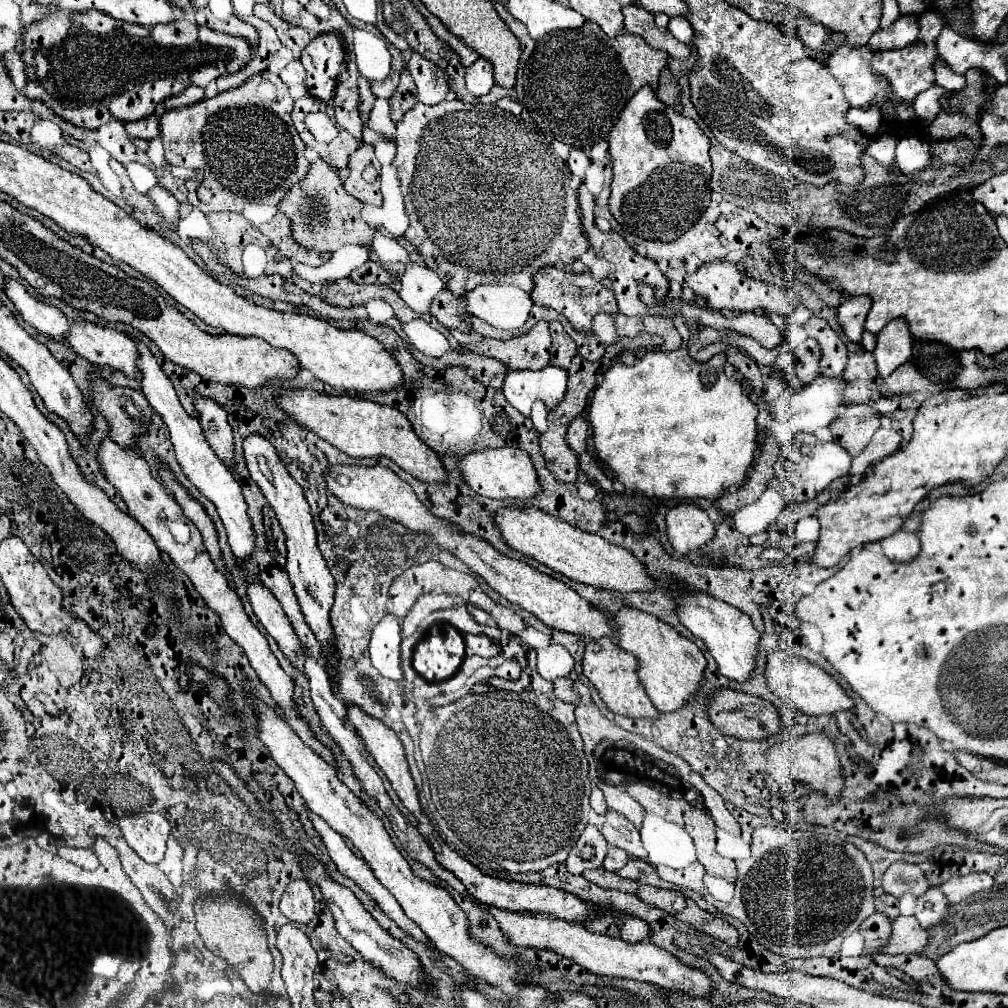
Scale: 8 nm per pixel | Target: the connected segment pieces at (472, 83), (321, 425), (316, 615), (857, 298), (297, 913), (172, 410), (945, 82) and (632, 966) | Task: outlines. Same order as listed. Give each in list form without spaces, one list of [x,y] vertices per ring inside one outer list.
[[[478,59],[474,61],[468,71],[466,71],[466,87],[472,95],[480,97],[486,95],[494,85],[494,69],[488,59]]]
[[[310,389],[298,391],[282,391],[278,405],[290,415],[294,421],[302,423],[306,429],[318,433],[318,437],[326,439],[340,451],[348,453],[350,457],[388,457],[392,459],[402,471],[410,473],[412,477],[428,483],[428,485],[446,485],[448,473],[440,461],[440,455],[434,453],[412,429],[410,421],[398,409],[388,405],[380,405],[368,399],[354,399],[354,397],[330,397],[320,395]]]
[[[248,435],[244,439],[244,457],[250,469],[250,477],[252,481],[262,489],[264,497],[268,499],[268,503],[272,505],[284,533],[286,533],[286,549],[288,549],[288,575],[296,593],[296,599],[300,603],[300,609],[306,617],[306,623],[310,625],[310,629],[314,631],[320,649],[322,649],[322,659],[324,659],[324,667],[326,673],[330,677],[330,681],[334,681],[336,675],[336,665],[340,661],[340,655],[334,647],[336,637],[330,625],[330,609],[334,605],[334,577],[330,575],[326,561],[316,545],[316,529],[314,529],[314,521],[310,515],[310,507],[306,503],[306,497],[302,495],[302,487],[292,479],[292,475],[288,473],[288,469],[284,467],[282,459],[278,457],[278,453],[274,451],[272,443],[268,439],[264,439],[262,435]]]
[[[850,295],[838,307],[838,321],[850,341],[860,343],[864,333],[864,321],[872,307],[872,299],[866,295]]]
[[[296,879],[288,883],[280,901],[280,911],[290,921],[310,923],[312,911],[314,911],[314,897],[312,897],[310,885],[304,879]]]
[[[130,337],[134,343],[136,343],[136,349],[138,349],[138,361],[136,361],[136,367],[138,371],[142,371],[142,379],[140,379],[140,387],[142,387],[142,393],[146,397],[146,401],[150,403],[150,407],[164,419],[168,431],[170,431],[170,441],[174,445],[174,451],[176,451],[176,457],[182,465],[182,471],[186,473],[186,477],[200,489],[200,493],[210,499],[216,509],[218,509],[218,515],[226,527],[226,533],[228,533],[228,545],[232,549],[232,553],[242,559],[242,561],[250,561],[252,553],[254,553],[254,543],[256,543],[256,533],[254,533],[254,527],[252,527],[252,519],[248,515],[248,505],[246,505],[246,499],[242,495],[242,489],[238,485],[238,481],[232,477],[232,473],[228,471],[228,467],[214,455],[214,451],[210,449],[210,445],[206,443],[204,435],[202,435],[202,427],[198,423],[196,417],[190,417],[180,401],[178,401],[178,395],[168,379],[168,375],[162,371],[160,363],[156,361],[156,357],[152,355],[152,351],[148,349],[148,345],[144,345],[140,339],[136,337]]]
[[[938,59],[934,65],[936,84],[948,91],[963,89],[966,85],[964,75],[953,72],[950,66],[942,59]]]
[[[480,905],[480,907],[488,909],[496,917],[502,931],[508,935],[508,939],[514,945],[552,949],[552,951],[576,961],[578,965],[582,965],[590,973],[628,977],[628,979],[658,985],[662,989],[686,991],[690,995],[700,995],[700,997],[708,997],[714,991],[714,981],[704,971],[694,969],[690,965],[684,965],[672,953],[668,953],[662,947],[656,947],[654,943],[632,943],[630,945],[622,939],[590,933],[582,925],[570,925],[568,921],[560,921],[560,919],[552,919],[552,917],[522,917],[514,911],[510,913],[510,911],[502,911],[498,907],[486,907],[486,905]]]

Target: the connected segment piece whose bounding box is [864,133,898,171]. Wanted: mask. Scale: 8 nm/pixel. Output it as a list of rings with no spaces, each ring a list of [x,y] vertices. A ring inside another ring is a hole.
[[[882,133],[874,143],[870,143],[864,153],[874,157],[880,165],[884,165],[886,169],[890,171],[896,171],[898,165],[896,165],[896,155],[894,155],[894,149],[896,149],[896,139],[890,135],[890,133]]]

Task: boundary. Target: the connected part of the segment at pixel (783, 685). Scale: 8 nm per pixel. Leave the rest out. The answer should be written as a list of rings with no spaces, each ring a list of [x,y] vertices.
[[[772,651],[766,657],[766,671],[764,677],[768,679],[766,685],[768,689],[782,699],[788,707],[796,707],[798,711],[806,715],[822,715],[822,713],[836,713],[842,709],[850,709],[854,703],[852,699],[844,693],[844,689],[838,685],[834,677],[830,677],[824,669],[818,665],[802,659],[802,657],[792,657],[786,655],[784,651]]]

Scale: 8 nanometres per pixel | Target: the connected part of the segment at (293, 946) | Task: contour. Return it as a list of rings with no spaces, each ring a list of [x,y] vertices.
[[[284,925],[284,933],[278,933],[278,949],[284,959],[282,977],[292,1003],[314,1003],[312,975],[318,965],[316,951],[312,949],[304,931],[296,925]]]

